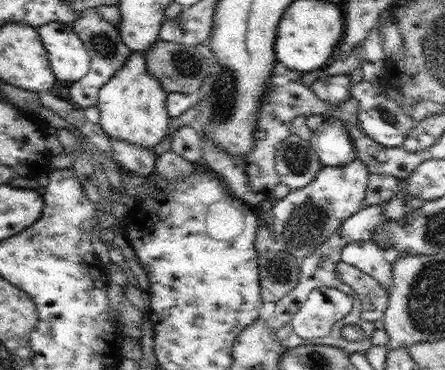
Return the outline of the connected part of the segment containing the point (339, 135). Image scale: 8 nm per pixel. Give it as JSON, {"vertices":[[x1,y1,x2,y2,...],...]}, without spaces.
{"vertices":[[325,118,309,142,324,166,344,167,357,158,348,129,338,119]]}

